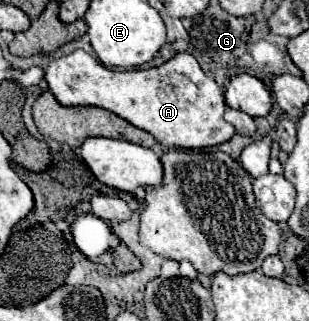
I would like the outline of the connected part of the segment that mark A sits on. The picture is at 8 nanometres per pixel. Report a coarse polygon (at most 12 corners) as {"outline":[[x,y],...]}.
{"outline":[[82,49],[44,75],[164,147],[228,141],[226,103],[190,53],[112,71]]}

